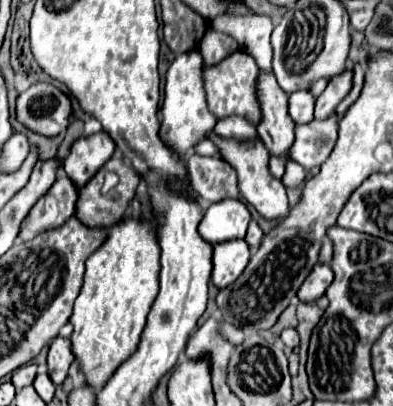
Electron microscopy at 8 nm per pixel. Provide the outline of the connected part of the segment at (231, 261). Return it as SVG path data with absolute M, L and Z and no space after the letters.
M232 240L228 244L216 244L212 256L212 282L216 288L228 288L238 280L250 260L250 250L244 240Z

